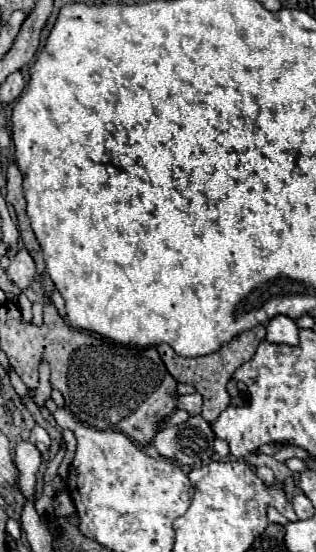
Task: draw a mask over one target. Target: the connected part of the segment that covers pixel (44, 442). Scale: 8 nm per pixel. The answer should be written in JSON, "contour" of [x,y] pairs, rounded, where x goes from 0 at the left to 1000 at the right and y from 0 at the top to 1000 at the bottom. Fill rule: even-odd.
{"contour":[[[123,770],[98,781],[98,792],[92,792],[92,799],[130,817],[130,821],[142,821],[149,813],[155,813],[155,806],[161,806],[161,795],[155,795],[155,788],[149,788],[149,781],[142,777],[130,777]]]}

